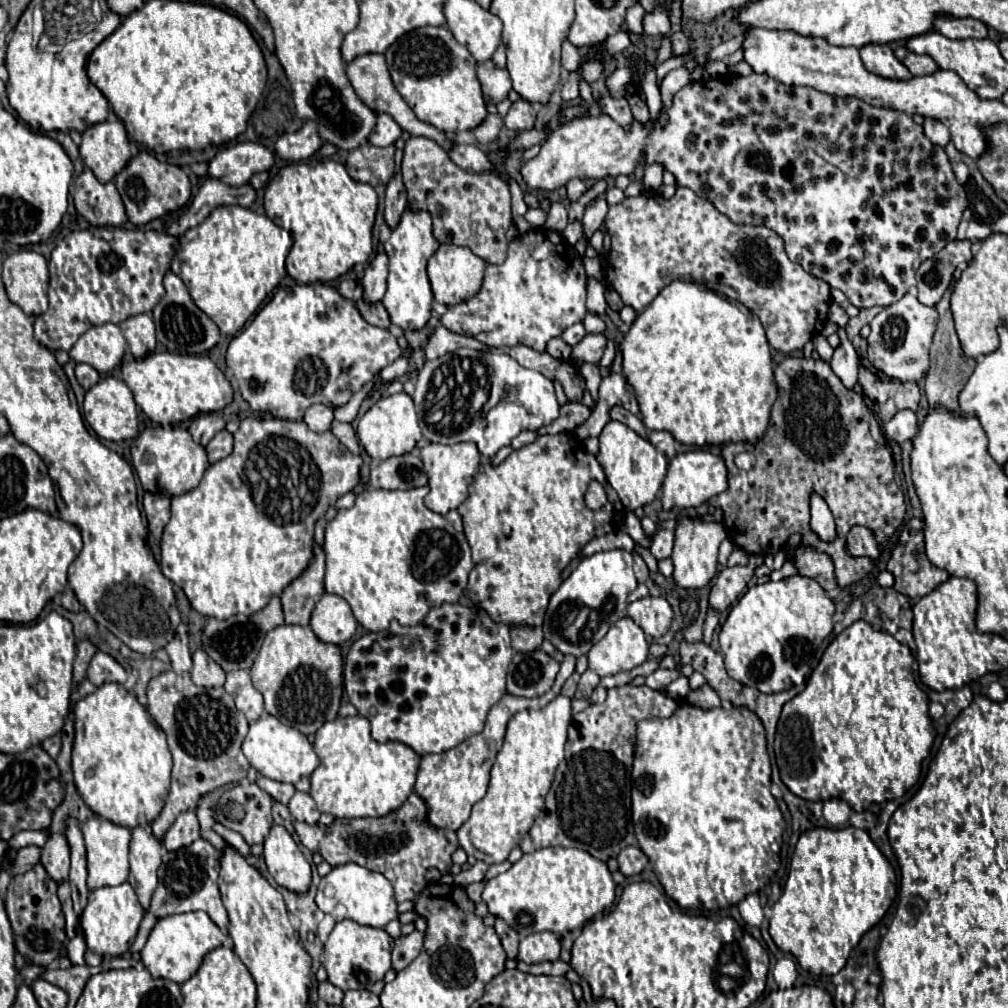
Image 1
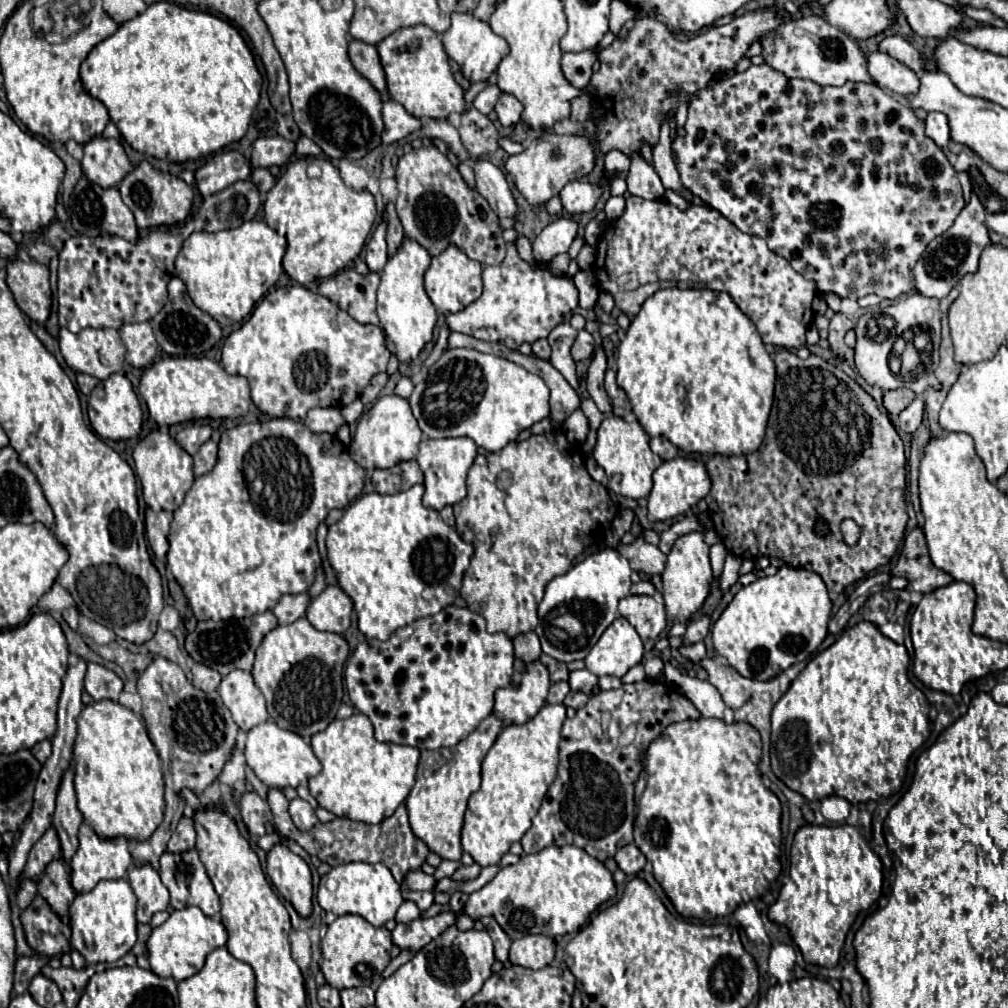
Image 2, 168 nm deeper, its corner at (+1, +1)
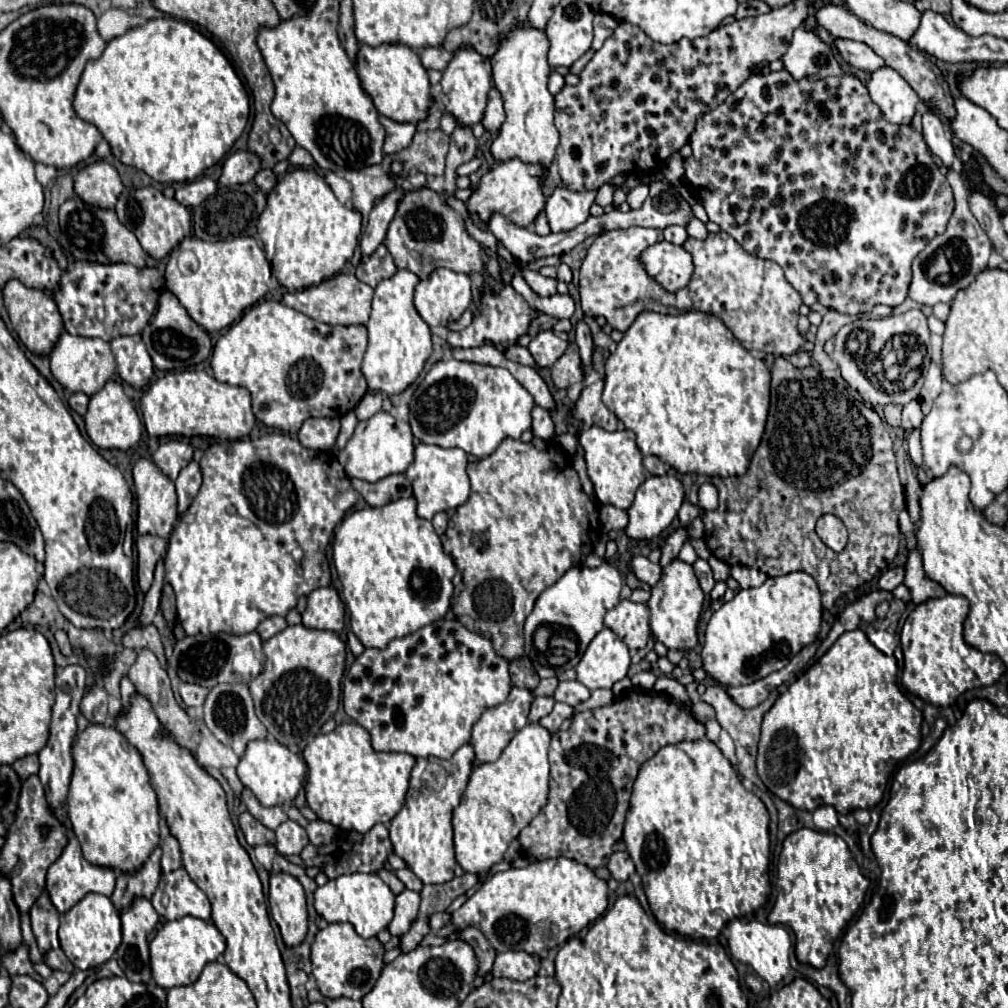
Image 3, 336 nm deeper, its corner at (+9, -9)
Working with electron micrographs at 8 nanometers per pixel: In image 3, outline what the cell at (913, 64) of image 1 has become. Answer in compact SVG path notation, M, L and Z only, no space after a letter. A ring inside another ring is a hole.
M837 40L835 48L839 50L839 54L841 54L843 60L847 60L849 64L853 64L859 70L873 72L873 70L885 66L885 60L879 54L875 54L875 50L871 46L867 46L865 42Z

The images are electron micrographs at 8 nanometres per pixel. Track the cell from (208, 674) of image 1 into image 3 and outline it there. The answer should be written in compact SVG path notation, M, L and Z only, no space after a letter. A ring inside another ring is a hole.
M183 682L179 686L179 694L181 694L185 706L203 706L209 690L205 686L199 686L199 684L187 684L187 682Z

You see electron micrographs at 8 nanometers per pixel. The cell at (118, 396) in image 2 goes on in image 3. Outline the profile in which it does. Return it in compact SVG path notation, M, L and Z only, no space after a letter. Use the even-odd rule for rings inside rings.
M109 380L97 394L89 398L89 410L85 414L85 430L91 438L91 442L99 448L117 448L117 450L127 450L135 446L141 438L141 420L137 416L135 406L131 400L125 396L123 388L119 382Z

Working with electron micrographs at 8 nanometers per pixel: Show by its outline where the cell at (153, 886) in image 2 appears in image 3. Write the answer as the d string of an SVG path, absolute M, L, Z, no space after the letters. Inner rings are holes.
M135 898L121 914L123 942L115 958L131 982L145 982L151 978L147 936L155 930L157 922L159 914L147 898Z

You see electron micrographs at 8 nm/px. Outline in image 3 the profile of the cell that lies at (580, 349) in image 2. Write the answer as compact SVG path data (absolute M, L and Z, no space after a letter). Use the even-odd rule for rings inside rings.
M575 342L569 344L565 354L553 364L551 376L557 388L569 388L573 384L583 382L583 370L581 370L581 358L579 358L579 346Z

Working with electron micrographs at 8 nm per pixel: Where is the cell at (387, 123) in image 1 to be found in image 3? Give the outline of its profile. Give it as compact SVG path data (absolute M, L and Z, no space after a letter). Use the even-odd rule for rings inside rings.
M381 116L379 122L385 126L387 130L387 136L385 136L385 144L383 144L383 152L385 154L397 154L401 152L403 148L407 148L413 140L413 134L415 134L415 124L401 124L401 122L395 122L387 116Z

